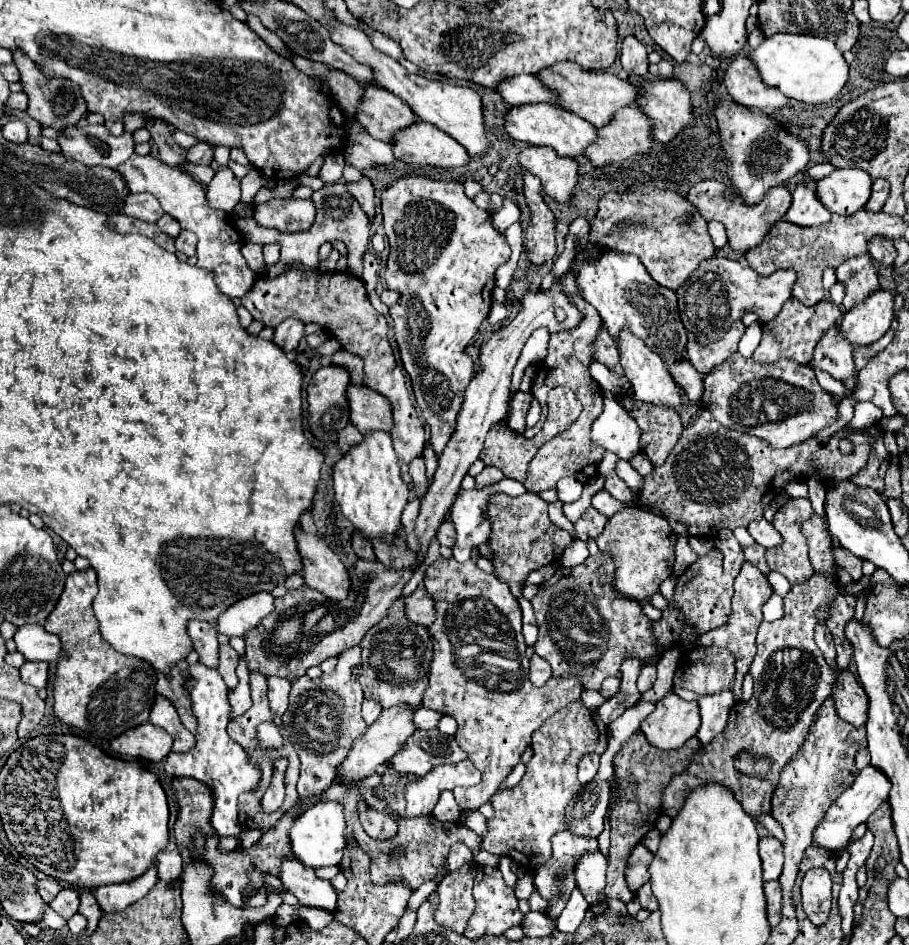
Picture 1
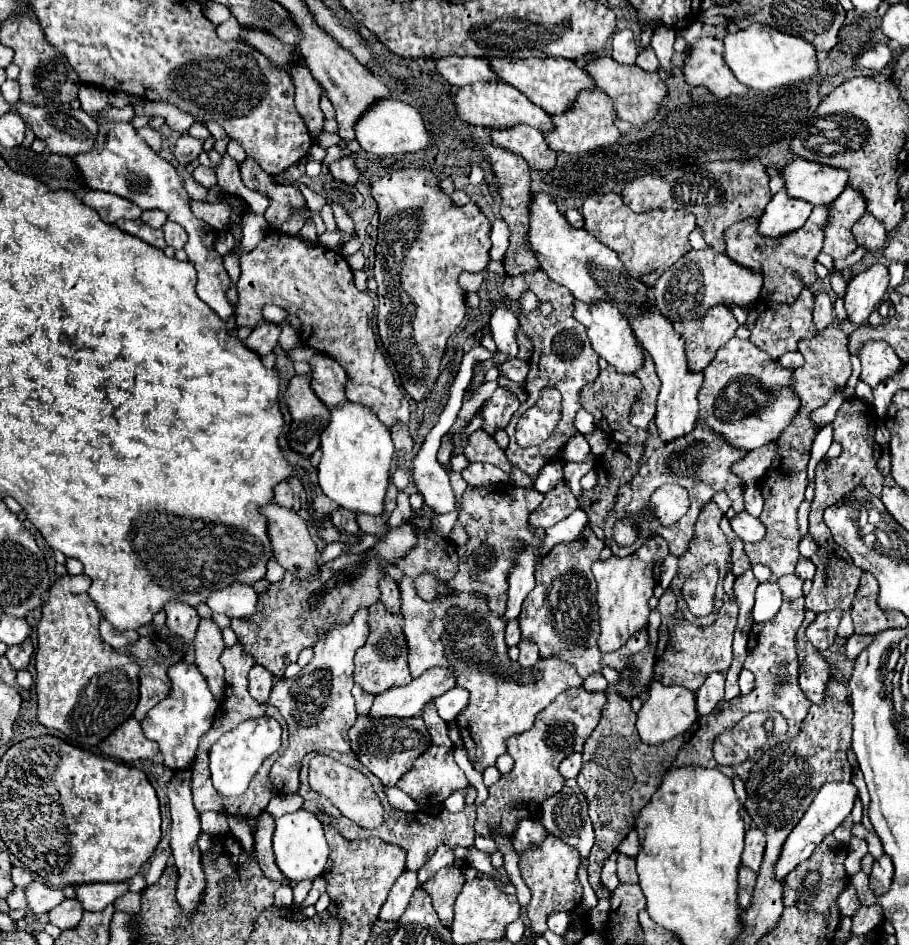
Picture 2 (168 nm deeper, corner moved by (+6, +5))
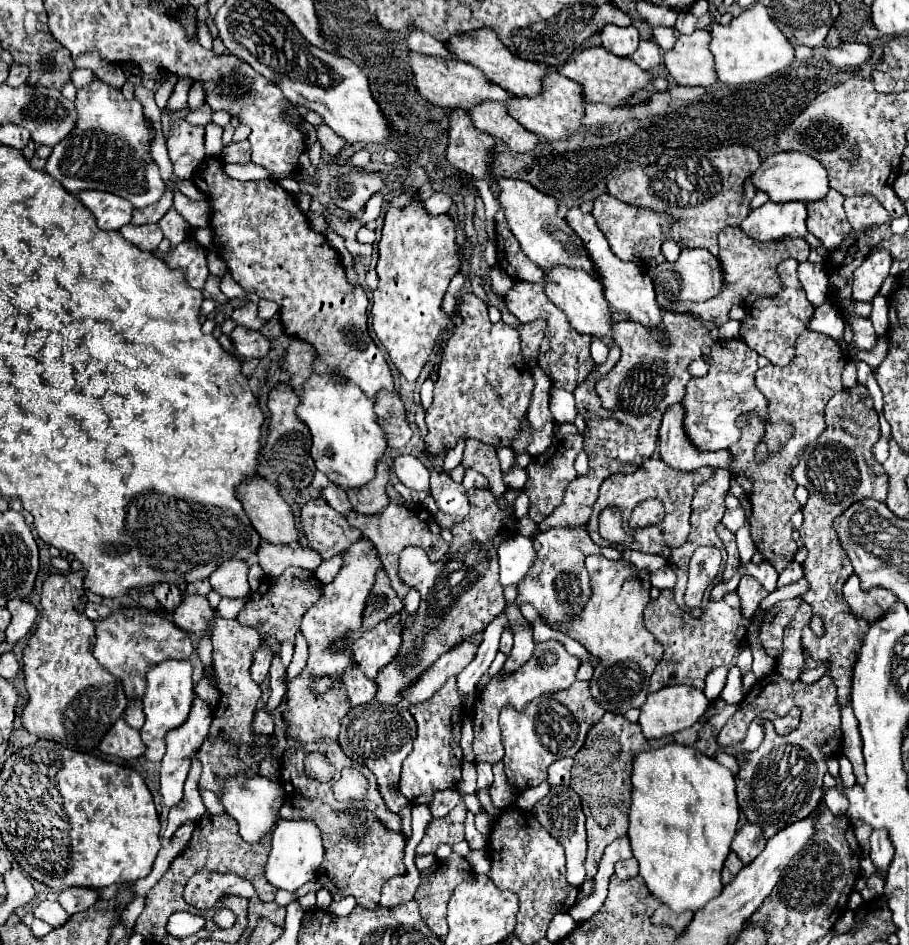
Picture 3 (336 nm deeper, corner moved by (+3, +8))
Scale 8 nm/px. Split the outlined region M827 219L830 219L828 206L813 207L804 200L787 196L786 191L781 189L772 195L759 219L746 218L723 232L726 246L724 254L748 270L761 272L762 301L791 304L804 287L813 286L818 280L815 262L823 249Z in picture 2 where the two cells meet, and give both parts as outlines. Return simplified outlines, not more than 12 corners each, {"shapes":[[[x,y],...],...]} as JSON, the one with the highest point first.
{"shapes":[[[772,195],[758,219],[763,238],[789,234],[804,226],[813,205]],[[828,206],[778,239],[746,218],[723,232],[731,261],[761,272],[760,299],[791,304],[818,280]]]}

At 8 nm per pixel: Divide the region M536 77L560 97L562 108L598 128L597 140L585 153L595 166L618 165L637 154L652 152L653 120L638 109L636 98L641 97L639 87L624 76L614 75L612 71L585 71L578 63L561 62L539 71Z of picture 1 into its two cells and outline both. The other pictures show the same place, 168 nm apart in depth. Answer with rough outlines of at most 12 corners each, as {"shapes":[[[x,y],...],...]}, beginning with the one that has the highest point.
{"shapes":[[[561,62],[536,74],[560,106],[600,128],[637,106],[638,86]],[[618,109],[585,157],[597,167],[652,152],[653,120]]]}

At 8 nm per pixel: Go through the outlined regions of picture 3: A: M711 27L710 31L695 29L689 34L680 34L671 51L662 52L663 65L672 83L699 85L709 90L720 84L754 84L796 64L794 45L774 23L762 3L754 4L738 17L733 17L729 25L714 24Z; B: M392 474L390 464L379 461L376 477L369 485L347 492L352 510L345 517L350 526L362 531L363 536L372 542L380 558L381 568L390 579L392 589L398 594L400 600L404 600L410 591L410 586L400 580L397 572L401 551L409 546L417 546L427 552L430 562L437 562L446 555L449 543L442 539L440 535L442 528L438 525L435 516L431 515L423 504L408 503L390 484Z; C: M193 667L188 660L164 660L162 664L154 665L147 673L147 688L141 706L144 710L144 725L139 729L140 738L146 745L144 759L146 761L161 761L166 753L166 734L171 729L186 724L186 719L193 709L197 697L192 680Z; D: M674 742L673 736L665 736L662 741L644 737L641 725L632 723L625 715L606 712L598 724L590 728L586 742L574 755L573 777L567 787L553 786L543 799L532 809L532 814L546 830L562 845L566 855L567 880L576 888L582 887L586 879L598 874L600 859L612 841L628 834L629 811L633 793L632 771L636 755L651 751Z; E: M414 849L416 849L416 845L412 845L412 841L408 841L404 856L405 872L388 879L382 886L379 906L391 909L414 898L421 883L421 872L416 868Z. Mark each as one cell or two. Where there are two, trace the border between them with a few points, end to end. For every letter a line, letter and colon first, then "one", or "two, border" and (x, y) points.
A: two, border (711, 29), (708, 47), (713, 55), (717, 79), (720, 83)
B: two, border (389, 483), (386, 486), (389, 500), (379, 512), (360, 514), (352, 510)
C: one
D: two, border (570, 785), (581, 801), (584, 814), (587, 843), (584, 869), (587, 878)
E: one

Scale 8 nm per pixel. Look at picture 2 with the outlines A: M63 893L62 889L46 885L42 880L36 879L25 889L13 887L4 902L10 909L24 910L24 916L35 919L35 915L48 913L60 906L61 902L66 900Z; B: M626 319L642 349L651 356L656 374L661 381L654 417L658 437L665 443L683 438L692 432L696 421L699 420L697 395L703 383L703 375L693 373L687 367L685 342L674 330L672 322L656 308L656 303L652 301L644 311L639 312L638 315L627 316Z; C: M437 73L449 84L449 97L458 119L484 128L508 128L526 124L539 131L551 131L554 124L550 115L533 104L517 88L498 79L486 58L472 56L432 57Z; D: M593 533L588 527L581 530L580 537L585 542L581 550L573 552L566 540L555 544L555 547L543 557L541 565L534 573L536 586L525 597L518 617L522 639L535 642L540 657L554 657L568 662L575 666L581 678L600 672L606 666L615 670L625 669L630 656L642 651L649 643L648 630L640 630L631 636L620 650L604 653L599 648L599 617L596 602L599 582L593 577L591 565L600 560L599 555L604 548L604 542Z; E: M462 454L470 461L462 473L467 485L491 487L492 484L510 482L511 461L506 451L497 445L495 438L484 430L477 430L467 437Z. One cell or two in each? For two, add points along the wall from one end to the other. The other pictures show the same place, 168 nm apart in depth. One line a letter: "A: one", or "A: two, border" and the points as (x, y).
A: two, border (24, 889), (25, 904), (34, 915)
B: one
C: two, border (498, 79), (479, 80), (464, 85), (449, 85)
D: one
E: two, border (470, 462), (485, 461), (499, 467), (508, 474)

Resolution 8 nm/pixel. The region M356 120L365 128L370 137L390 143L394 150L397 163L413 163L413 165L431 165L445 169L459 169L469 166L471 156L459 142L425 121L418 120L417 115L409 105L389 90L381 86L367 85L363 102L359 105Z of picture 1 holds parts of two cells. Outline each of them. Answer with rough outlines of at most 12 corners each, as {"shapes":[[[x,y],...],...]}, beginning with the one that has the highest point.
{"shapes":[[[367,85],[356,120],[370,137],[394,145],[417,123],[413,109]],[[425,121],[394,137],[397,163],[469,166],[459,142]]]}

